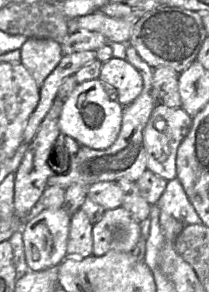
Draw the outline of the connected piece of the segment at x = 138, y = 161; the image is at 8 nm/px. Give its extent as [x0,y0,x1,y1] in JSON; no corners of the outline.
[47,44,156,189]

